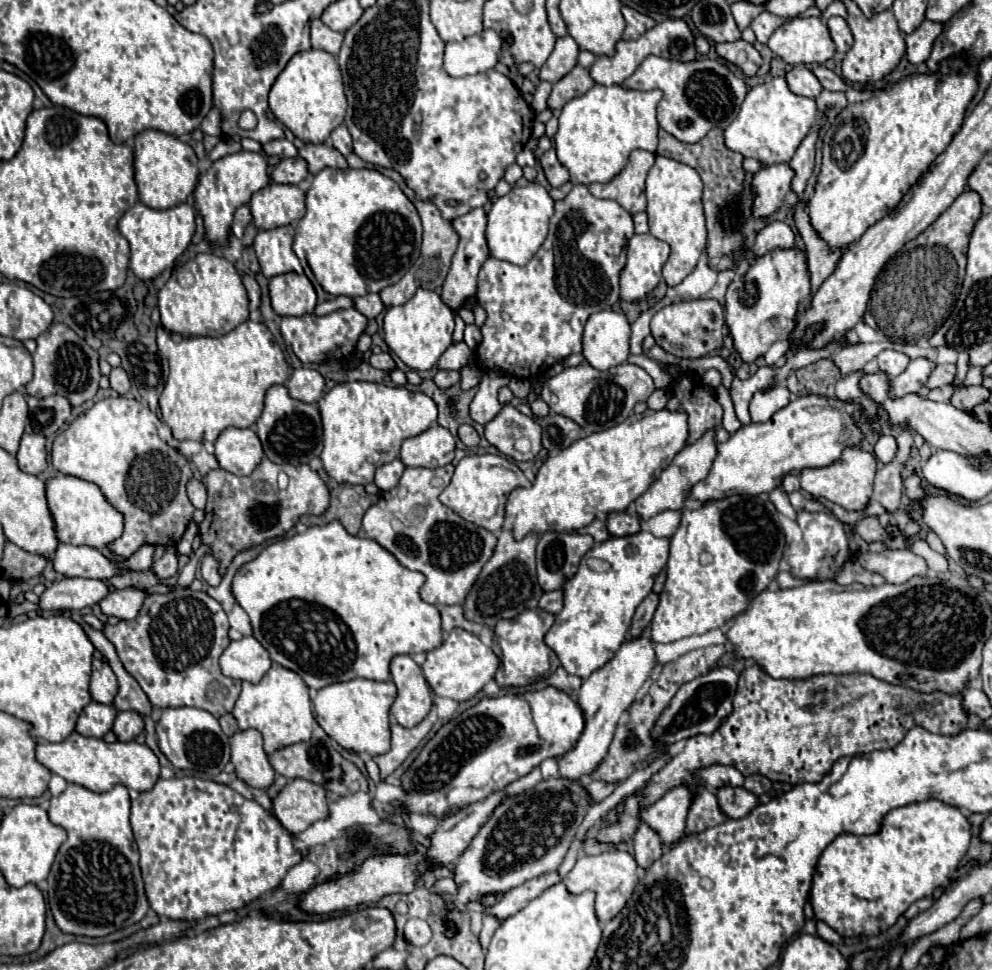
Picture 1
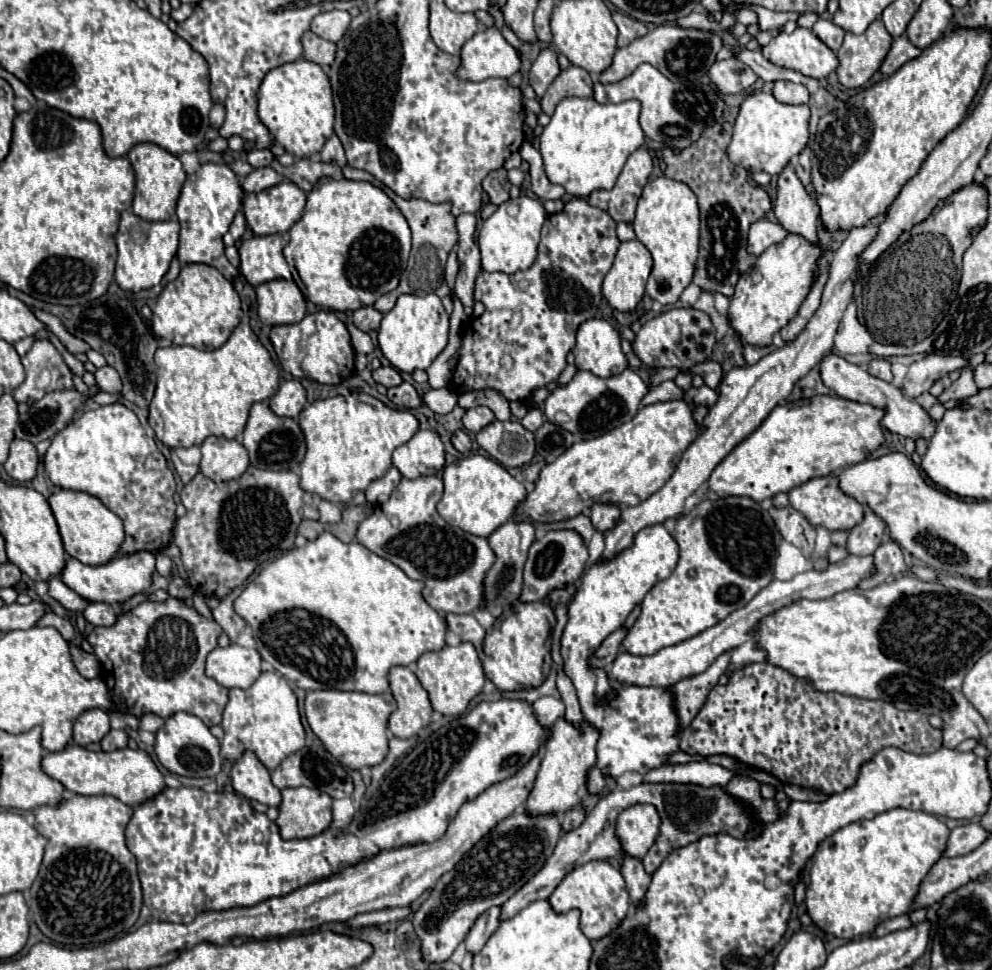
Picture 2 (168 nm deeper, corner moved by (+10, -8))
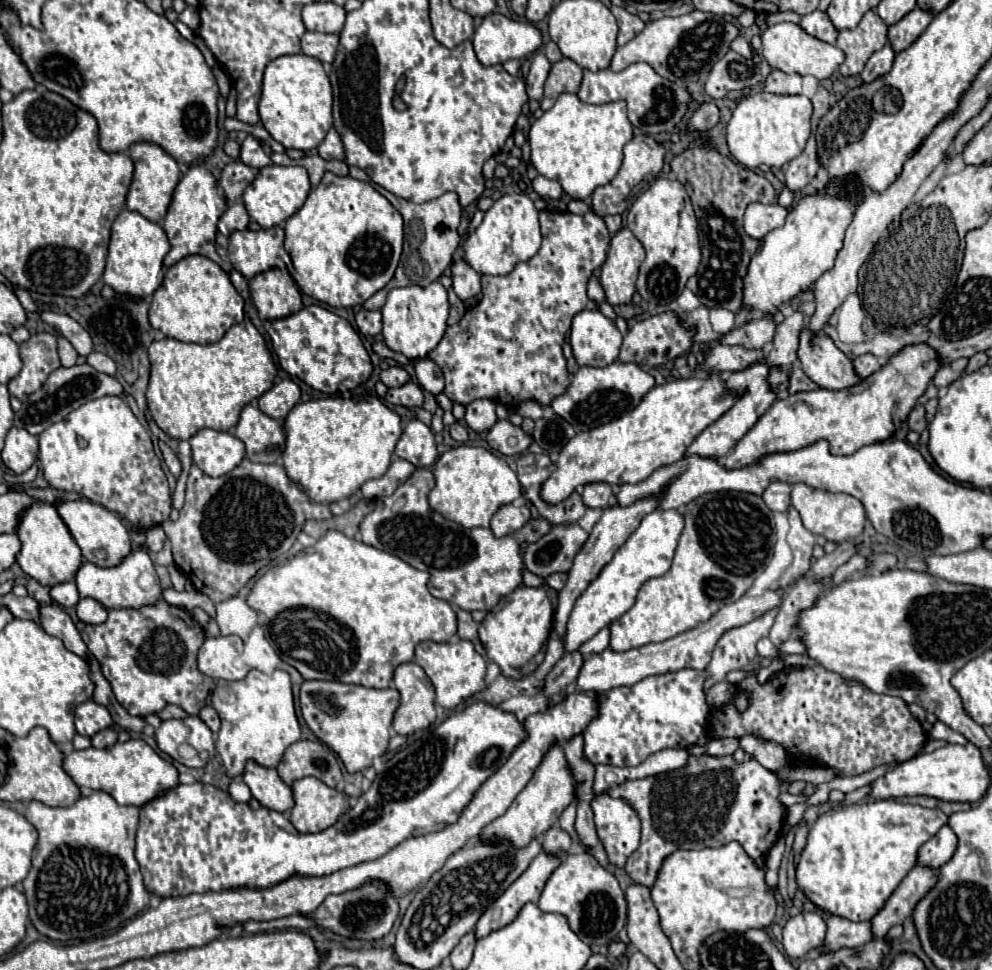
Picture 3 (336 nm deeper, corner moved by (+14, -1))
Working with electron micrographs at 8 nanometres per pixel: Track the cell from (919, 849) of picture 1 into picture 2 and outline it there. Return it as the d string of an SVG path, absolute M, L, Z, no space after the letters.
M890 809L870 821L854 821L826 837L804 867L806 907L812 921L828 935L854 939L870 935L882 921L908 913L918 895L920 883L932 865L944 855L950 829L936 815L914 809Z

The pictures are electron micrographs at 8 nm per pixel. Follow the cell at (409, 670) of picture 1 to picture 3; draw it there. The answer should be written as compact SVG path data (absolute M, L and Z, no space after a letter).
M400 664L394 672L394 686L400 692L400 706L394 714L394 730L402 736L428 728L436 720L434 686L416 664Z

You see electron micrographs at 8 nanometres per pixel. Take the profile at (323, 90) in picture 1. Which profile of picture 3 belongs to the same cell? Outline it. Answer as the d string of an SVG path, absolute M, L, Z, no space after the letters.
M306 54L280 56L266 66L258 112L264 128L284 148L310 152L332 128L332 86L318 58Z

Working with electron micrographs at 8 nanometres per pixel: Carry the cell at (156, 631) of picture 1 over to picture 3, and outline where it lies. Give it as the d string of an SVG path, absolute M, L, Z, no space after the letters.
M158 600L154 606L144 606L140 610L120 608L110 610L108 620L104 624L88 624L82 630L82 638L88 650L98 658L106 680L112 684L118 702L132 716L148 716L158 714L166 704L176 704L188 714L198 714L202 706L208 704L210 694L214 690L214 680L204 676L196 666L198 648L204 642L202 626L192 618L192 614L184 608L170 606L164 600Z

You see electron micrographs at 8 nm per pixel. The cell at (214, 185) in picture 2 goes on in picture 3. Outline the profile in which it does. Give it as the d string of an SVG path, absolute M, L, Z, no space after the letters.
M202 164L192 166L178 182L178 186L174 190L174 198L168 208L168 214L162 222L162 228L164 228L168 242L170 242L170 252L164 258L164 266L170 268L172 264L182 260L184 256L200 254L200 256L206 256L206 258L218 262L226 272L230 272L230 264L224 262L222 258L218 258L216 248L214 248L216 222L222 216L224 208L226 208L226 200L224 200L222 190L218 188L218 180Z

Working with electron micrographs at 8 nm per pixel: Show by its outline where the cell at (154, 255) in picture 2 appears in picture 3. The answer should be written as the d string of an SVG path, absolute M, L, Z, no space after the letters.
M124 208L114 220L110 230L108 260L106 260L106 270L102 274L102 280L118 294L130 294L140 298L148 296L162 284L162 278L164 278L162 260L168 250L170 250L170 244L160 224L150 222L142 214Z

